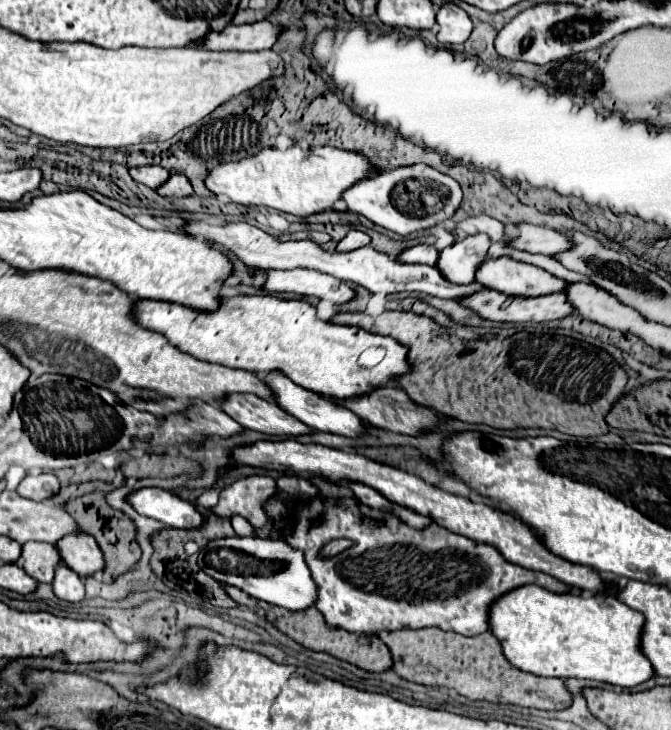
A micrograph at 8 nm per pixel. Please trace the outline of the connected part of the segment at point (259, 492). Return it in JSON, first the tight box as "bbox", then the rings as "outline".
{"bbox":[212,476,276,528],"outline":[[[248,476],[234,486],[222,490],[220,500],[212,512],[224,518],[244,516],[254,528],[266,526],[270,516],[266,512],[266,502],[276,494],[276,480],[272,476]]]}

